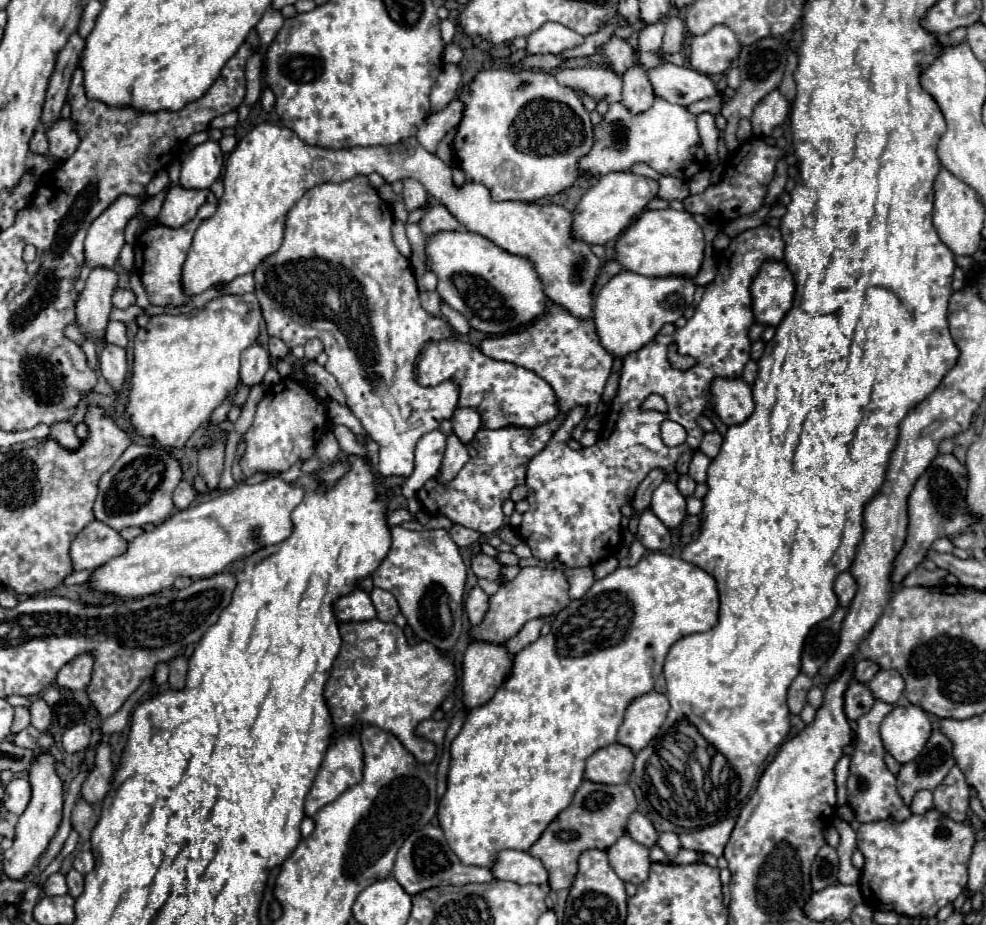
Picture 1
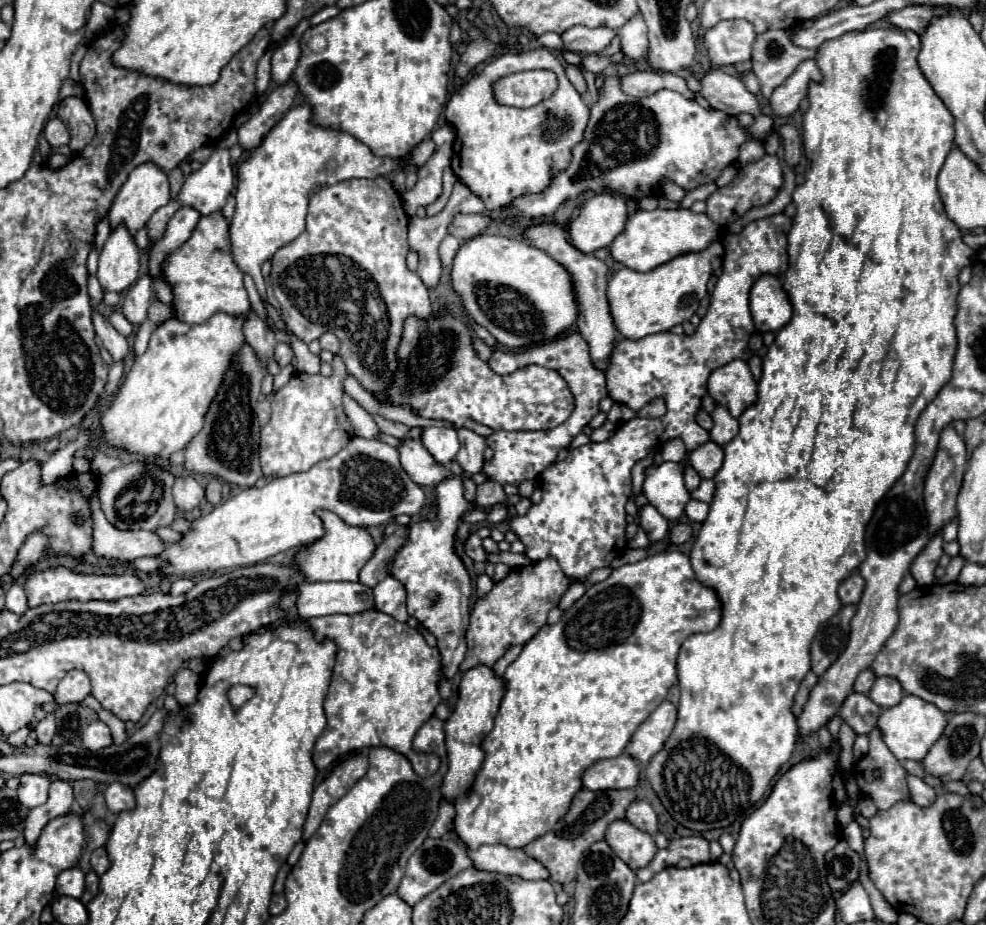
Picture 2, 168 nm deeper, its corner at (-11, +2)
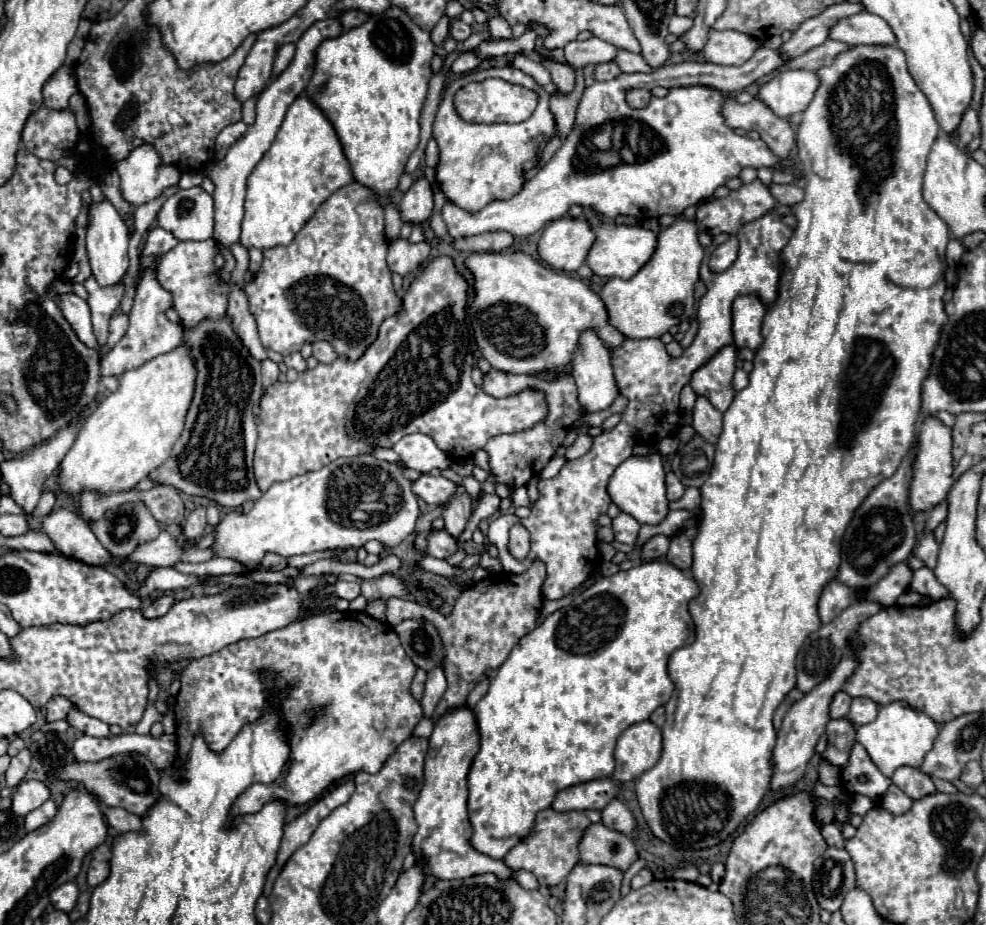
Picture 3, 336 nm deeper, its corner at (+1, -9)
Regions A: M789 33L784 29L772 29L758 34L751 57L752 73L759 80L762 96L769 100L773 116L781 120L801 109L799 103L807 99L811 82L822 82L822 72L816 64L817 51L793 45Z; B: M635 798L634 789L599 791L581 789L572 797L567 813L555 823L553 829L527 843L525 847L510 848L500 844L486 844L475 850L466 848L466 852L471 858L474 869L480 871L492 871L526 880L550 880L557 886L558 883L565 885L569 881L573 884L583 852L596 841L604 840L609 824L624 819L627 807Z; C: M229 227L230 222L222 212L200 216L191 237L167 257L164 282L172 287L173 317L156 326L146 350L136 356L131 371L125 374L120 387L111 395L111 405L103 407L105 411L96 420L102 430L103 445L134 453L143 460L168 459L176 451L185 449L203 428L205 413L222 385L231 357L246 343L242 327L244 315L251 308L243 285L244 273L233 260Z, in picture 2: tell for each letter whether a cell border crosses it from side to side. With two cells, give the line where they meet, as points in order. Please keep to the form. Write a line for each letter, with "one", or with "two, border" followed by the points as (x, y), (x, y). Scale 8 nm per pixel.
A: two, border (815, 60), (810, 58), (803, 60), (767, 98)
B: two, border (522, 848), (548, 870), (550, 879)
C: two, border (243, 316), (232, 316), (224, 312), (216, 312), (206, 320), (192, 324), (173, 317)

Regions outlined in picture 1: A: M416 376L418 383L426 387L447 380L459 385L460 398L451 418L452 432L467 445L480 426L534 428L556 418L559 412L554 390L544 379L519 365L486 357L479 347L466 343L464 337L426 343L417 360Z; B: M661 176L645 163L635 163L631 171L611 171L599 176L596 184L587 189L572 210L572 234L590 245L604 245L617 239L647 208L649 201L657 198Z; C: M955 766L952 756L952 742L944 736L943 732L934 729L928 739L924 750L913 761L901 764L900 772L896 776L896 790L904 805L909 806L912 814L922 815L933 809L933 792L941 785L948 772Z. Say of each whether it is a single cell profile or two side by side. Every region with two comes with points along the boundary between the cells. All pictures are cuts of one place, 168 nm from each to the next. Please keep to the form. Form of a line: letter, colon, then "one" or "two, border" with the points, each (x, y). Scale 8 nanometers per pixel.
A: two, border (457, 407), (473, 406), (480, 415), (482, 425)
B: two, border (630, 171), (649, 176), (657, 181)
C: two, border (932, 792), (926, 789), (919, 790), (911, 798), (909, 806)

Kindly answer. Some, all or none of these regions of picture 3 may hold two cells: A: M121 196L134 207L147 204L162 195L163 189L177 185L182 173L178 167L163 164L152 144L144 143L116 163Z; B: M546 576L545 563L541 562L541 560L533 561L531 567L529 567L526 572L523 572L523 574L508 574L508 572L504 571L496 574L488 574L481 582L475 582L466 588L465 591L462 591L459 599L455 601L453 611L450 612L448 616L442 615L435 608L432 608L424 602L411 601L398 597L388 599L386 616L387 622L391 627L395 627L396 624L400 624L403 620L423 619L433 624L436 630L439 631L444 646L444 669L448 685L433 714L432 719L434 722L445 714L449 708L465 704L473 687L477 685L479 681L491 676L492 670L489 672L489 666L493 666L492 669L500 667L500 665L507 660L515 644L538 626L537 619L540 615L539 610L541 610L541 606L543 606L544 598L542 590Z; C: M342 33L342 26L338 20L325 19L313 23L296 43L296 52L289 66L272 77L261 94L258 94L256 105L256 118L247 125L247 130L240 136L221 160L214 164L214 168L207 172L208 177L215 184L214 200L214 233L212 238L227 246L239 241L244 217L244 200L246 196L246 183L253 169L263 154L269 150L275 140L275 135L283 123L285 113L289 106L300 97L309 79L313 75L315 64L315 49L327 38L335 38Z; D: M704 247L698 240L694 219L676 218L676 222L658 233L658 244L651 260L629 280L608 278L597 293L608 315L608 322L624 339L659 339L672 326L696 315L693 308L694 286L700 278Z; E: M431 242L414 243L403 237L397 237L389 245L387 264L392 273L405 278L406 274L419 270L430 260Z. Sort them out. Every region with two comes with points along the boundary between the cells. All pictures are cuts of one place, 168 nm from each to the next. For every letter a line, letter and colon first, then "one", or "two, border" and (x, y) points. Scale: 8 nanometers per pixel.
A: one
B: one
C: one
D: one
E: one

